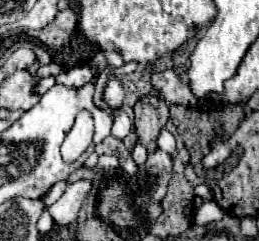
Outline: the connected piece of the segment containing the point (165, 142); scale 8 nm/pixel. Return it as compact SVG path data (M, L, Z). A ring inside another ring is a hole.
M163 129L163 131L159 133L157 145L159 145L163 151L167 151L169 155L173 155L173 153L175 153L175 137L173 137L167 129Z

